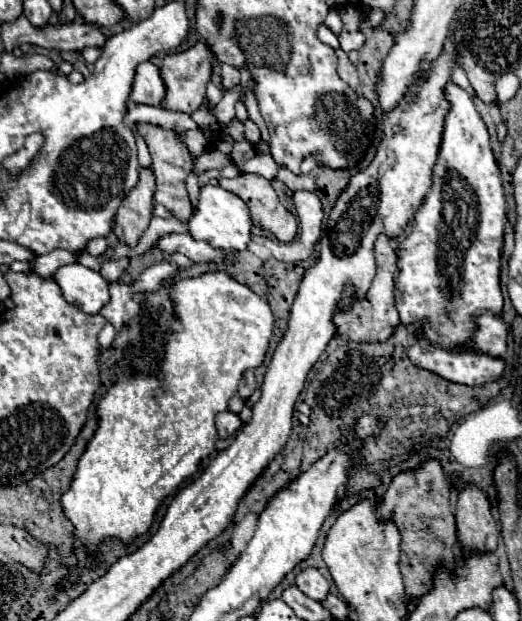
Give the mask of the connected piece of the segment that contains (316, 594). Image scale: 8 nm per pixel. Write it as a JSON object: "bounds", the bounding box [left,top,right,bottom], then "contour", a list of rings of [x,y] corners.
{"bounds":[295,568,329,600],"contour":[[[305,568],[295,576],[295,586],[313,600],[323,600],[329,592],[329,582],[317,568]]]}

